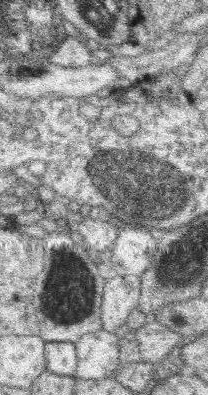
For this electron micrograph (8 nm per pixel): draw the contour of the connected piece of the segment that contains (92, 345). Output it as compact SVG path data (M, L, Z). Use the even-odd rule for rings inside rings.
M90 333L76 343L78 377L104 379L114 373L118 363L118 339L112 333Z

